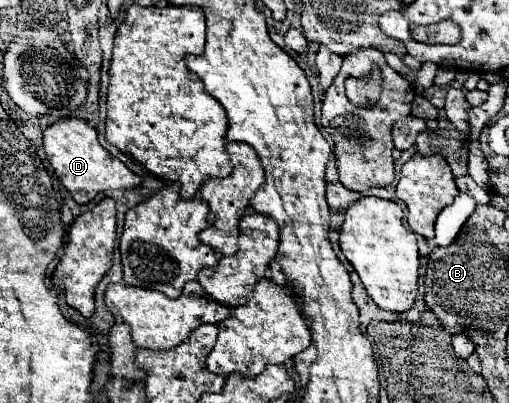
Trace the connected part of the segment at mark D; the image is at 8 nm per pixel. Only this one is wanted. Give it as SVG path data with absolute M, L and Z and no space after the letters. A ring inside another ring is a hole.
M65 118L43 130L43 148L55 170L55 176L71 192L73 200L79 204L91 202L99 192L109 188L133 188L139 186L141 178L135 176L119 158L111 156L97 138L95 128L91 128L81 118Z

